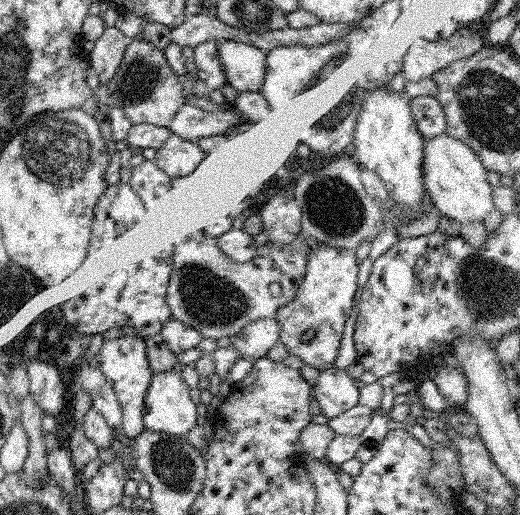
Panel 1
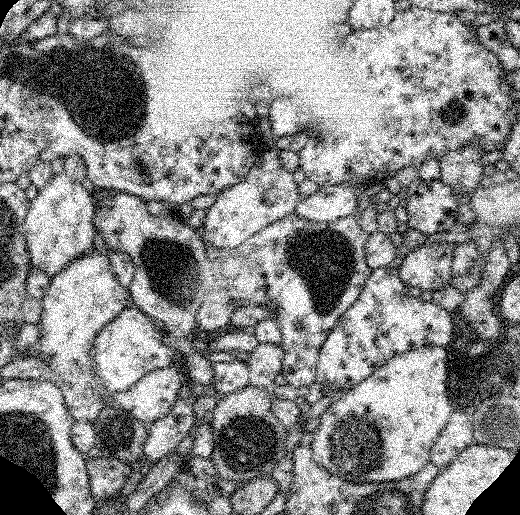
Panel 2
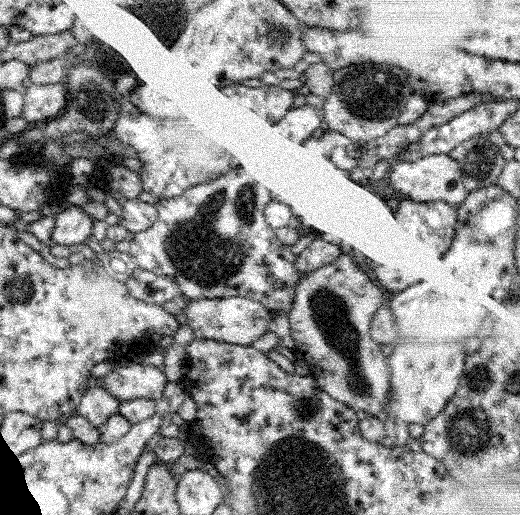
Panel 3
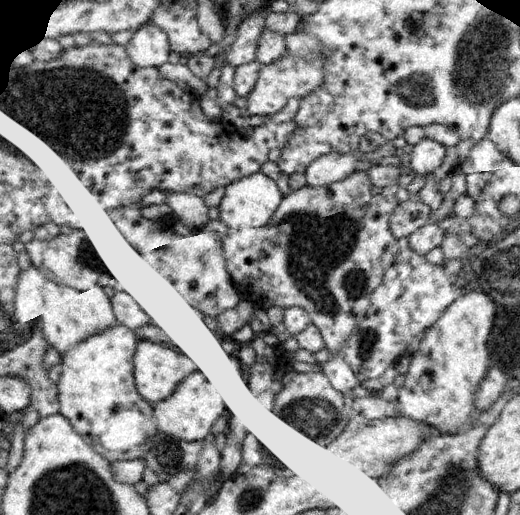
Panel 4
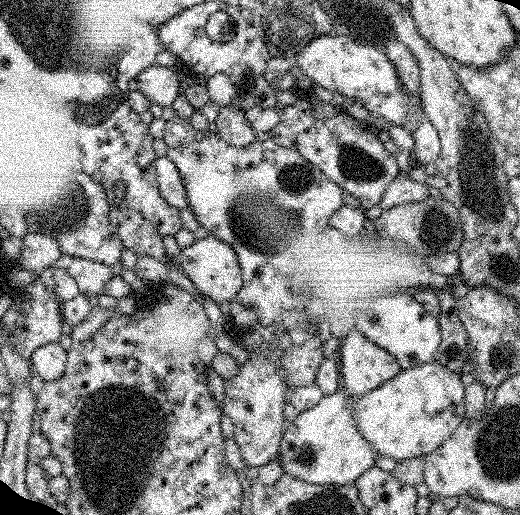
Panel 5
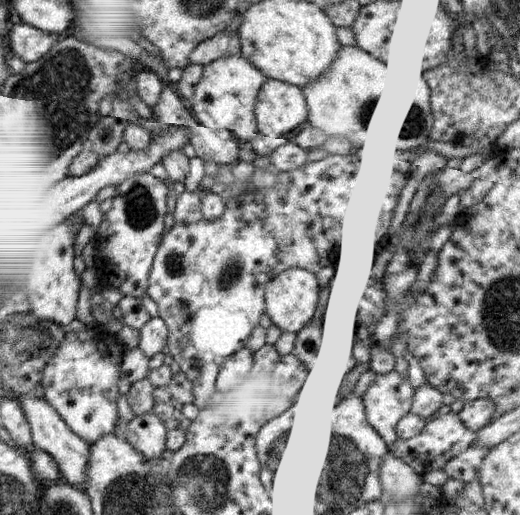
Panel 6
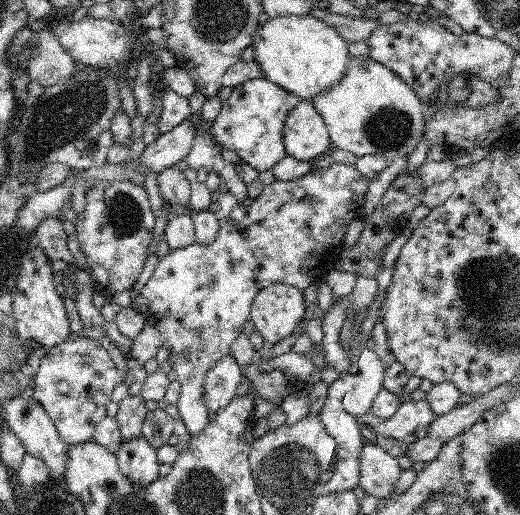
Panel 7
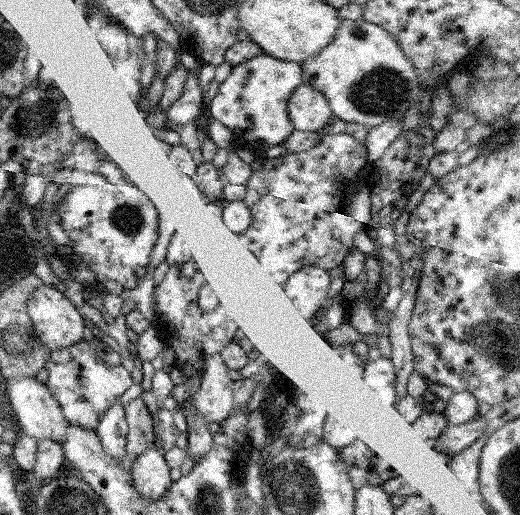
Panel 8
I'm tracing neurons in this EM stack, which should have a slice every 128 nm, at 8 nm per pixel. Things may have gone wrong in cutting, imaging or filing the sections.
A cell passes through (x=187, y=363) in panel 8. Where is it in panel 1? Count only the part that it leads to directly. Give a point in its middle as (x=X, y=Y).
(x=211, y=293)

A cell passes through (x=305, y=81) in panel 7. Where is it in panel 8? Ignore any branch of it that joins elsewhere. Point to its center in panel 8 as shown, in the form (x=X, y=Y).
(x=290, y=25)

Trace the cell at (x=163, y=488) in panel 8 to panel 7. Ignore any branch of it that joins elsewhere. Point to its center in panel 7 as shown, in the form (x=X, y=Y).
(x=138, y=461)

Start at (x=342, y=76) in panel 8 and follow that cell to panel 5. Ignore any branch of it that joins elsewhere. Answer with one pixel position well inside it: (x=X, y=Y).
(x=322, y=446)

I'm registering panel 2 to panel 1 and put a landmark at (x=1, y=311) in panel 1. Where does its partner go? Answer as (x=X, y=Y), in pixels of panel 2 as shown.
(x=496, y=371)

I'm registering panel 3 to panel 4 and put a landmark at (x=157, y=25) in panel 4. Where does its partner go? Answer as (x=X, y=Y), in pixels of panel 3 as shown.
(x=171, y=504)

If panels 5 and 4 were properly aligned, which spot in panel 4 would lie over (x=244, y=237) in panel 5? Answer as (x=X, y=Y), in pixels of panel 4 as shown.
(x=301, y=229)

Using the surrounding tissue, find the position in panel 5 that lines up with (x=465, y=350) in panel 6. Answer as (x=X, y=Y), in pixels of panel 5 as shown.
(x=112, y=364)

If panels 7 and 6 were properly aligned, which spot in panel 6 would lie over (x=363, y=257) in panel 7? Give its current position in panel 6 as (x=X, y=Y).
(x=403, y=252)

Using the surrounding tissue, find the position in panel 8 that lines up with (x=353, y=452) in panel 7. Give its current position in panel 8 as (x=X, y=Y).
(x=344, y=485)

